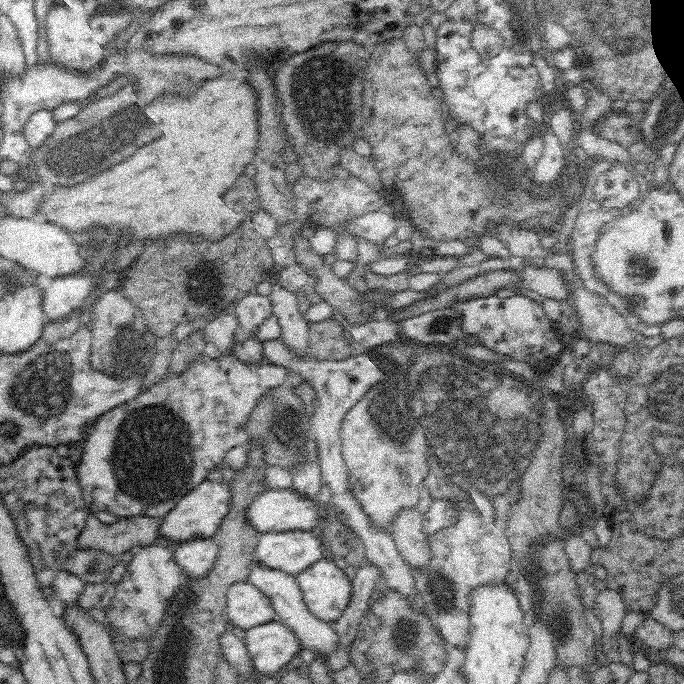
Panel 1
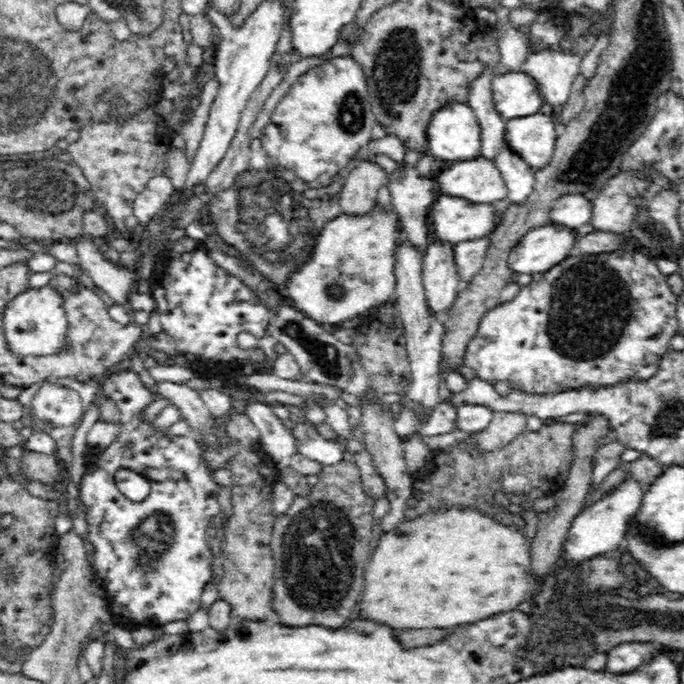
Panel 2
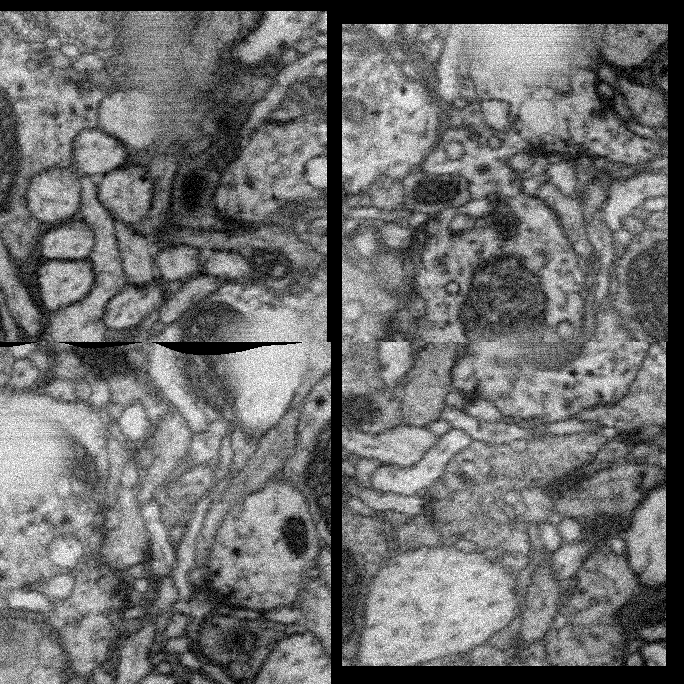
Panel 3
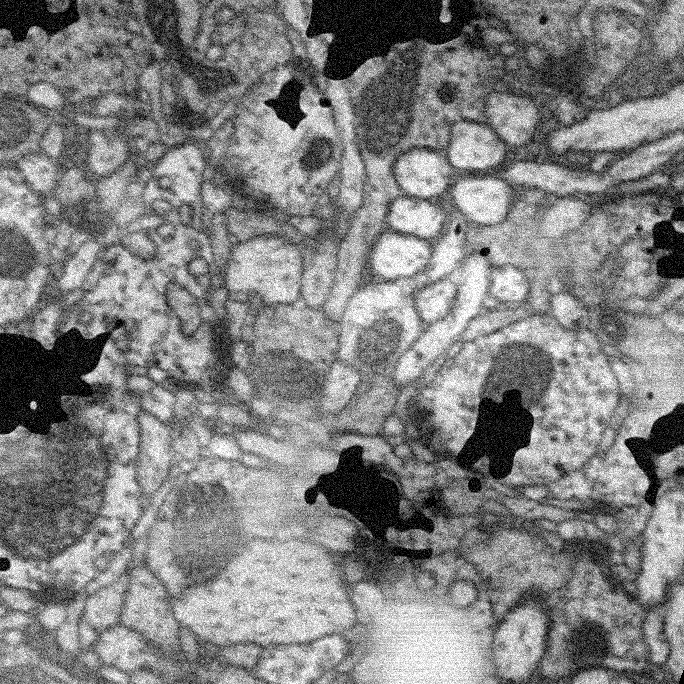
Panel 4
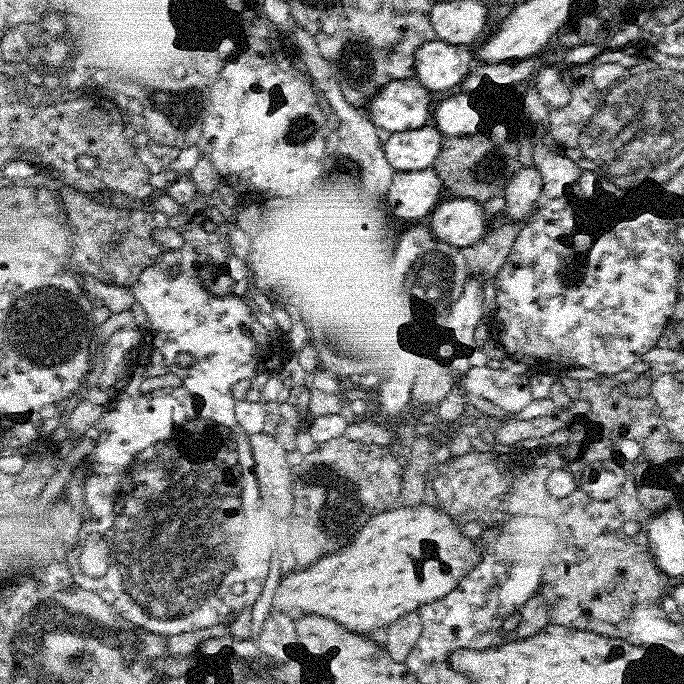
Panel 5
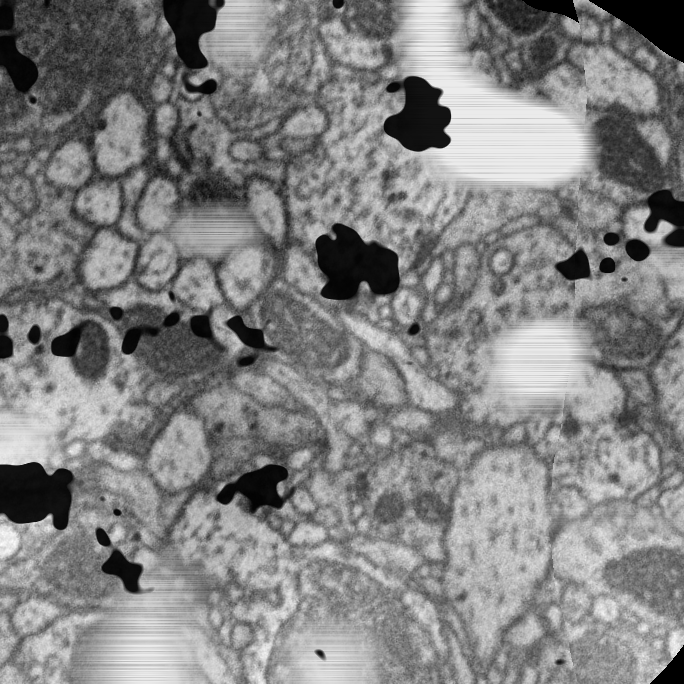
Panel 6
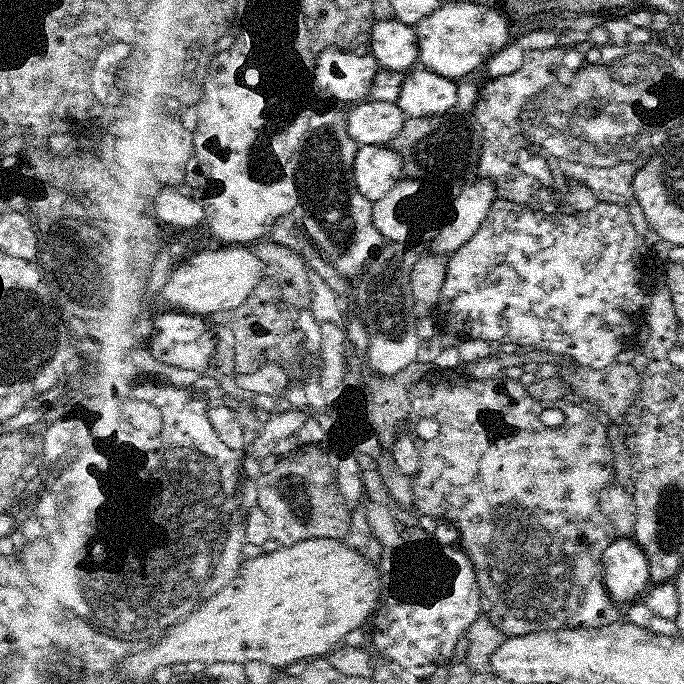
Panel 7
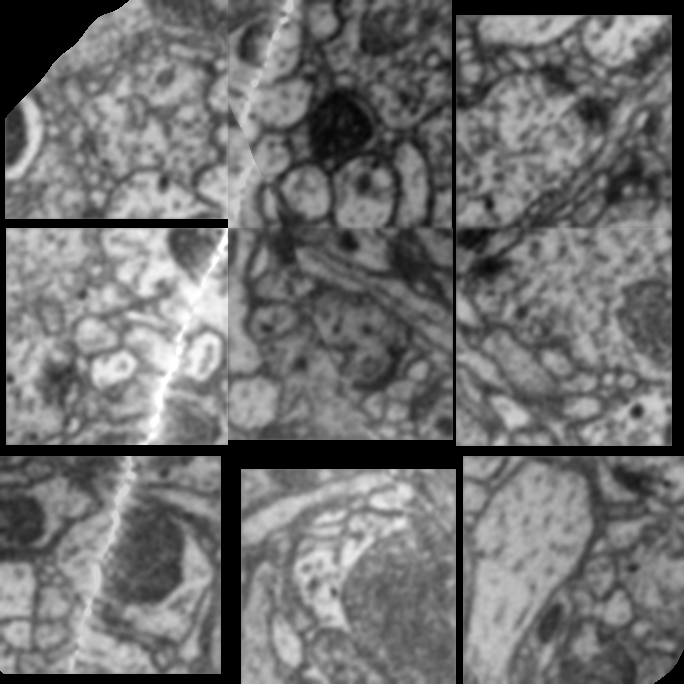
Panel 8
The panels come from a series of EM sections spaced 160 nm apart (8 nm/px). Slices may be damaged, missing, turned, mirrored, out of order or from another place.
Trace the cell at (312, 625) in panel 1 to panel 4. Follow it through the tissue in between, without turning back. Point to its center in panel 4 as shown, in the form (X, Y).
(473, 285)

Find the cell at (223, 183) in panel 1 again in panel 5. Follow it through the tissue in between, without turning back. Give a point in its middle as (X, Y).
(401, 559)

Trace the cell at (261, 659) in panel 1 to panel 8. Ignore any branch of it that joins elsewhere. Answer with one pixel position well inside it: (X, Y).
(234, 148)

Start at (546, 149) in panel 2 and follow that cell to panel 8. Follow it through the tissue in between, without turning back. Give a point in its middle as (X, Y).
(283, 107)

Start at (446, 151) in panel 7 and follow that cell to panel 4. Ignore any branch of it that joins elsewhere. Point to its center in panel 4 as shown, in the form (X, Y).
(504, 244)

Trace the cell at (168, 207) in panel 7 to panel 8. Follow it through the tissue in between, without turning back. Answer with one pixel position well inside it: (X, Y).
(205, 356)

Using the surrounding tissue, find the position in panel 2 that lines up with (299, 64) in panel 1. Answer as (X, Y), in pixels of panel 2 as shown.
(331, 616)

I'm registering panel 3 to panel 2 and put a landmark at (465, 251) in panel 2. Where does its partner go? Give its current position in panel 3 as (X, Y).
(88, 312)

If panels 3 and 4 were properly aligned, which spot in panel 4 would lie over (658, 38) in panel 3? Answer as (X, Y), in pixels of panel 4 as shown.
(291, 304)

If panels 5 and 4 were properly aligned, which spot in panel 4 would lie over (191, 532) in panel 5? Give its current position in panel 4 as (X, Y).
(63, 489)

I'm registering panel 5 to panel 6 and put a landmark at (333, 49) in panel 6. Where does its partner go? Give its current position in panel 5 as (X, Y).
(680, 183)

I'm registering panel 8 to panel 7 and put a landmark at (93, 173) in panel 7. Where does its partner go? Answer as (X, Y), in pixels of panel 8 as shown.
(93, 399)

